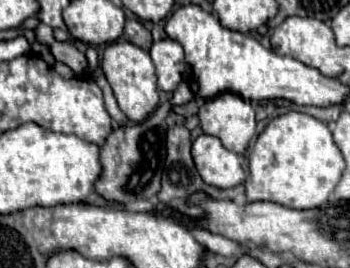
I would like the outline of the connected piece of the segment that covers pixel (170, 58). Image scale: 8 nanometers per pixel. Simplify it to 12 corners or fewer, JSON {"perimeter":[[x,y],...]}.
{"perimeter":[[174,39],[156,41],[150,57],[158,87],[174,91],[182,81],[184,51]]}

